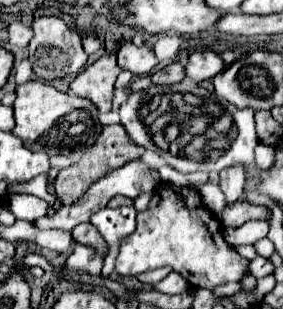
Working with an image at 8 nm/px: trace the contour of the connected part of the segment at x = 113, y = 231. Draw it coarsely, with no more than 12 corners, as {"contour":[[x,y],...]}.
{"contour":[[103,208],[89,222],[109,244],[103,280],[115,268],[117,244],[135,230],[135,208]]}

